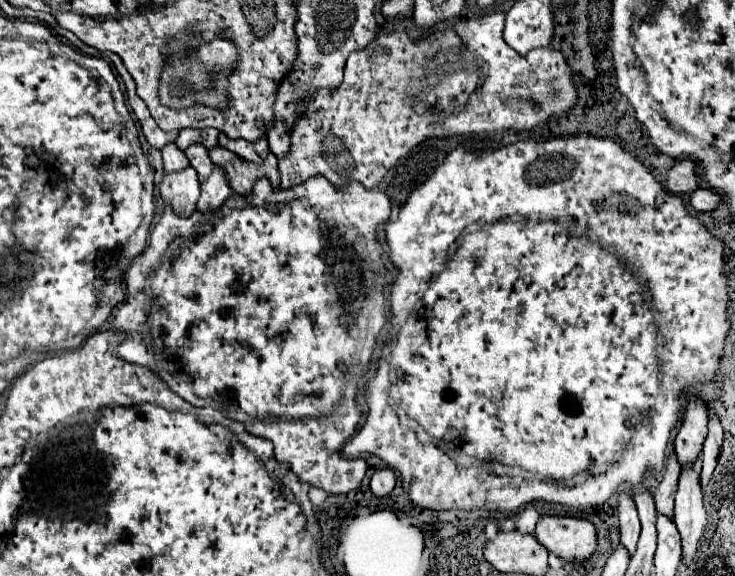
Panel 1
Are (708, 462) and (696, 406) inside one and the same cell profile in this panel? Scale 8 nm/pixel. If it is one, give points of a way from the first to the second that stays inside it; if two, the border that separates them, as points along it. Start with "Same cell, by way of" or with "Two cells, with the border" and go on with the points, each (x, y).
Two cells, with the border (700, 462), (703, 445), (708, 435), (709, 413)

